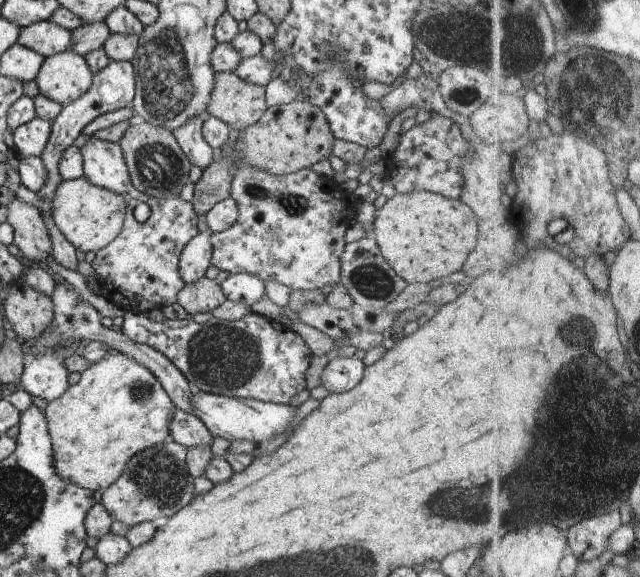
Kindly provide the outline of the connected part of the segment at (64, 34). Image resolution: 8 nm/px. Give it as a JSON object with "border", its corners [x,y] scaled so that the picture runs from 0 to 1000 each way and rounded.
{"border":[[[78,35],[64,36],[33,49],[27,75],[75,99],[109,83],[111,57]]]}

